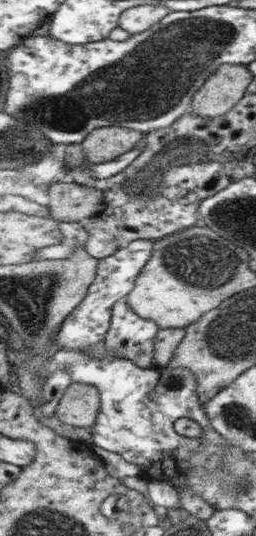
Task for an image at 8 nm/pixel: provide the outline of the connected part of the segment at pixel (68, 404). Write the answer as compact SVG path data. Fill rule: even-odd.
M73 382L66 388L55 410L62 424L74 427L93 427L101 405L100 393L94 385Z

